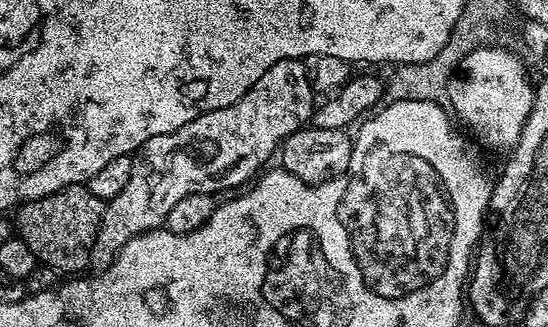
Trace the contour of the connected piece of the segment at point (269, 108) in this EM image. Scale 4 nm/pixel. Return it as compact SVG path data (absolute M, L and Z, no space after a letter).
M289 58L280 60L280 64L272 64L272 68L268 68L268 72L264 72L264 76L260 76L260 80L256 80L256 84L252 84L252 88L248 88L248 92L244 92L244 96L240 96L236 104L204 112L196 116L196 120L184 124L184 128L176 128L174 132L152 136L133 155L134 167L128 184L123 191L105 203L102 224L91 246L89 269L94 272L108 269L128 240L149 230L159 229L172 208L184 197L192 193L214 196L218 194L217 190L233 191L235 188L245 187L267 165L265 162L273 154L275 157L282 141L313 119L315 105L316 92L310 86L305 61Z

